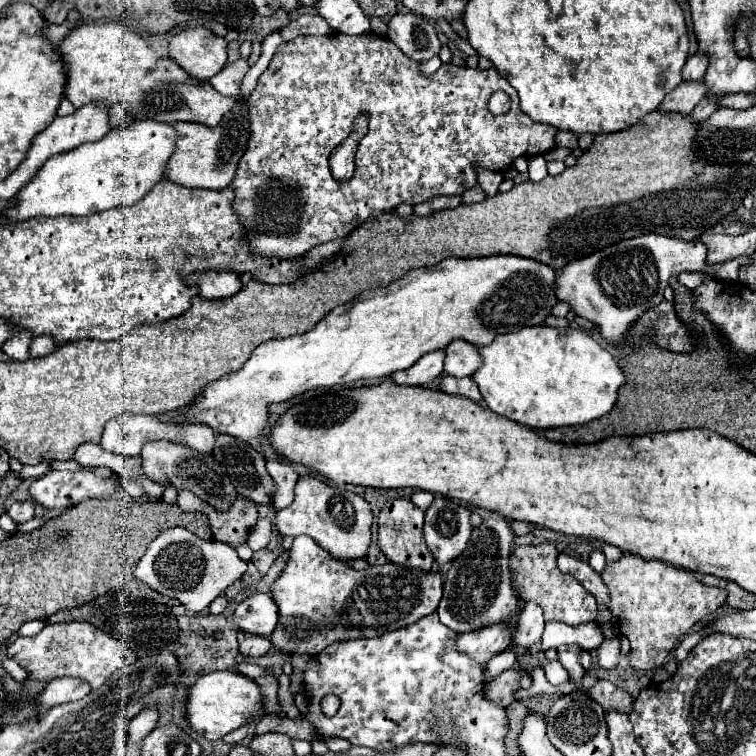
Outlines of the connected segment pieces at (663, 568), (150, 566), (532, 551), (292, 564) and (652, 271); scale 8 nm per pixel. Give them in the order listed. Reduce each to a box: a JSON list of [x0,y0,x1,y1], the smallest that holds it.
[[601,555,727,671],[133,527,247,611],[511,543,599,625],[269,535,443,657],[559,233,707,341]]

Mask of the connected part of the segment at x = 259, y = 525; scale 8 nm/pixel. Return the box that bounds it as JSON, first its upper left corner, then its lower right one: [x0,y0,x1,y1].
[247,517,273,551]

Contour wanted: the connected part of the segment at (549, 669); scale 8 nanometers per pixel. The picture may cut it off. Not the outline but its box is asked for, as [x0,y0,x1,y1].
[539,661,569,687]

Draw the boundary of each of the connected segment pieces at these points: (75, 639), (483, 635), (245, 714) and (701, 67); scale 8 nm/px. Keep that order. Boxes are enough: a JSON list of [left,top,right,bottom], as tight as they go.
[[5,621,137,691],[455,625,511,665],[187,671,267,741],[683,55,707,81]]

